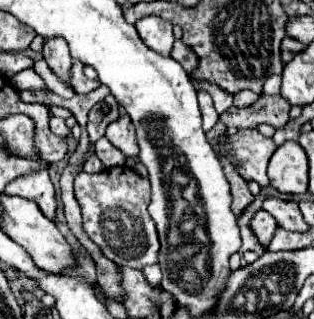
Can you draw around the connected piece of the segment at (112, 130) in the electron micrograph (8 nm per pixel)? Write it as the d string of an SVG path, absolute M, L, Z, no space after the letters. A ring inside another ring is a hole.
M127 115L119 117L117 121L113 121L107 127L107 135L105 137L117 149L121 149L127 157L137 157L139 147L137 147L137 139L135 139L135 129L133 129L133 123L131 123L131 119Z

